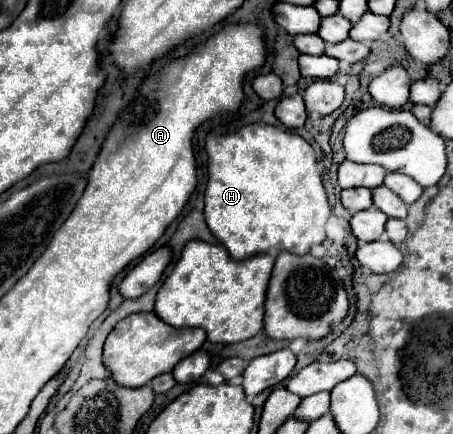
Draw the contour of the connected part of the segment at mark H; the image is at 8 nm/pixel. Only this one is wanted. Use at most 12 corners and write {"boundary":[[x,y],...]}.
{"boundary":[[209,134],[205,220],[231,258],[325,240],[315,150]]}

